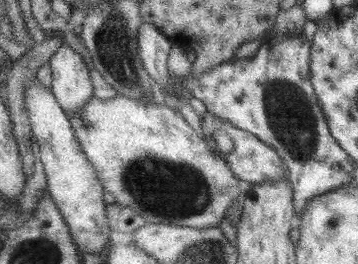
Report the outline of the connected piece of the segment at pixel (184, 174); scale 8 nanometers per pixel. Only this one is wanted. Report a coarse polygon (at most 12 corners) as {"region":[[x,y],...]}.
{"region":[[116,95],[70,117],[104,191],[216,227],[238,178],[181,113]]}

